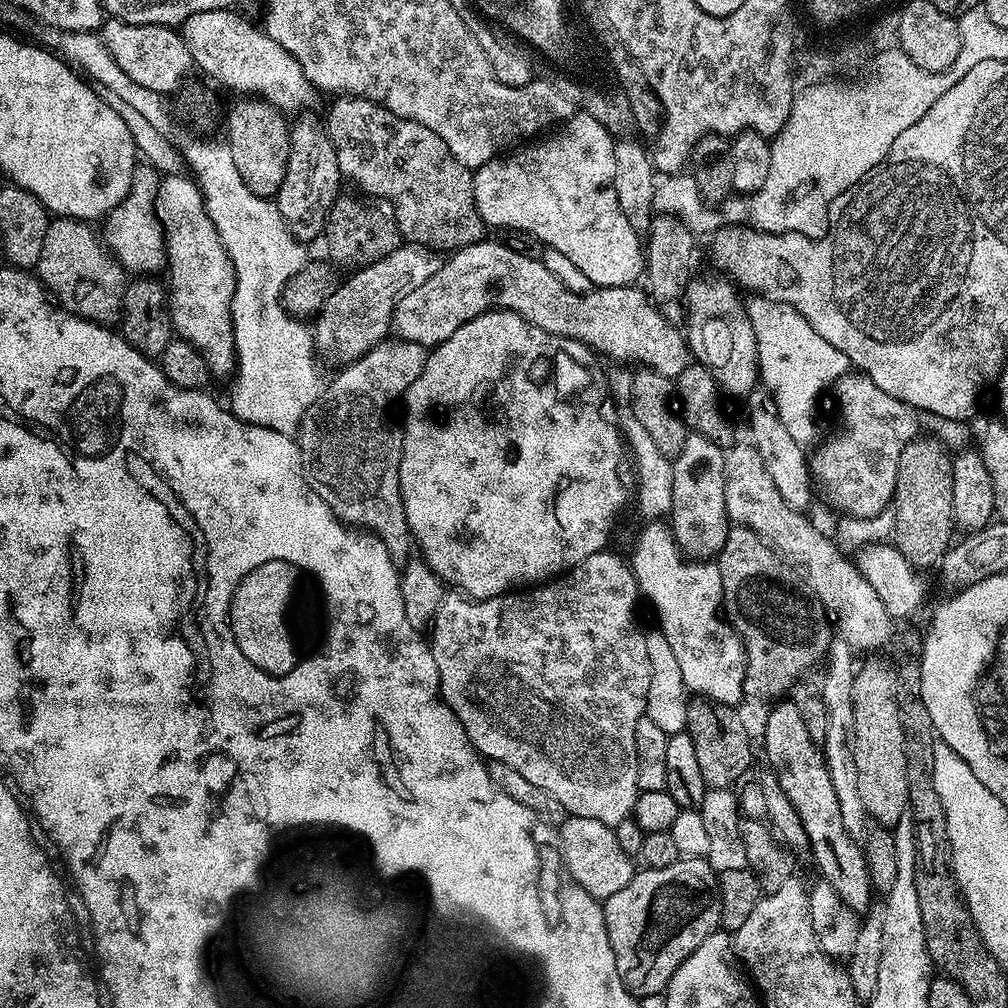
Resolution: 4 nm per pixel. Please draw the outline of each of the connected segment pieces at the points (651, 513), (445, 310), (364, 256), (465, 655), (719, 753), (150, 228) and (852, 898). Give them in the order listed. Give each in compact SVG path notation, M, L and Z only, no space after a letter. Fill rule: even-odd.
M616 364L607 369L606 375L609 384L609 393L612 402L615 402L614 423L619 429L625 445L629 448L631 457L634 456L636 462L636 484L637 494L634 498L638 500L639 510L648 520L658 520L665 517L672 509L673 490L674 490L674 472L671 457L659 452L658 445L652 441L651 435L647 429L643 428L642 422L634 415L632 384L633 376L629 369L624 369L623 365Z
M485 238L477 244L466 244L463 248L455 249L449 255L452 257L449 260L447 257L439 270L430 278L426 278L422 286L418 286L418 290L410 290L410 294L406 294L406 298L398 302L392 315L391 331L401 340L435 346L446 342L446 338L450 338L450 334L454 334L458 326L470 322L470 318L478 318L478 314L495 309L499 304L499 307L526 318L526 322L550 334L582 342L601 357L609 356L612 362L637 360L637 365L652 368L658 374L673 378L680 376L684 367L689 364L690 349L685 333L657 310L651 295L643 287L593 287L588 292L572 292L546 268L540 258L518 254L518 250L510 250L507 244L496 240Z
M363 194L355 195L337 196L334 206L328 212L322 237L323 243L328 243L327 259L341 269L348 268L347 270L359 270L366 264L378 262L402 243L393 204L389 200L369 198Z
M612 550L598 554L590 554L586 562L569 570L539 586L527 590L513 590L502 596L489 600L473 600L471 596L459 591L445 591L442 602L436 611L436 617L431 622L430 643L434 654L434 663L438 665L440 679L440 696L454 710L458 722L466 730L470 742L476 747L481 757L488 760L506 762L513 770L518 770L522 778L534 782L546 794L554 794L558 802L574 816L594 818L603 824L616 825L618 822L632 816L632 808L636 797L640 795L638 786L638 745L634 743L634 726L638 726L638 718L646 715L644 699L650 694L650 650L647 635L636 625L636 600L638 589L632 573L631 563L620 556L615 556Z
M693 695L688 701L686 731L690 738L694 738L694 755L698 758L698 767L702 769L702 778L708 788L732 788L735 780L742 779L752 764L752 740L748 737L748 728L744 725L743 718L736 711L733 705L709 700L707 696Z
M137 167L131 192L102 220L104 243L120 265L129 273L136 272L132 274L160 274L166 268L166 233L161 217L156 215L156 192L160 189L160 181L161 177L153 167Z
M784 698L773 704L776 705L769 710L768 721L764 724L764 748L768 751L769 762L776 767L775 779L780 789L794 810L798 810L802 830L806 830L808 839L807 851L812 852L813 862L820 867L819 875L838 890L842 902L857 914L867 913L874 903L868 863L863 848L842 822L838 797L830 783L830 770L824 761L821 745L810 738L810 730L806 730L806 722L802 722L802 714L798 714L798 706L794 706L791 699Z

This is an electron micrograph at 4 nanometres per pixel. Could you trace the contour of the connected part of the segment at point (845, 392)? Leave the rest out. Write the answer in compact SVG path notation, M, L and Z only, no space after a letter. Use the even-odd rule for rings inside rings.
M863 374L841 376L834 385L835 392L836 404L840 407L840 433L830 437L824 445L821 443L813 456L811 453L811 479L818 485L819 491L821 488L828 495L829 502L834 507L841 508L844 514L861 518L879 516L887 509L884 508L887 504L889 507L893 503L898 478L898 458L904 447L921 435L921 417L917 409L912 408L904 400L886 394L886 390L878 390L878 386L874 386L874 382L870 382L870 378Z

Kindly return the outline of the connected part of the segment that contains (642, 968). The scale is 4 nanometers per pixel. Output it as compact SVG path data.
M689 856L670 866L641 869L602 904L618 974L637 998L661 995L674 970L721 927L722 914L720 877L707 859Z

